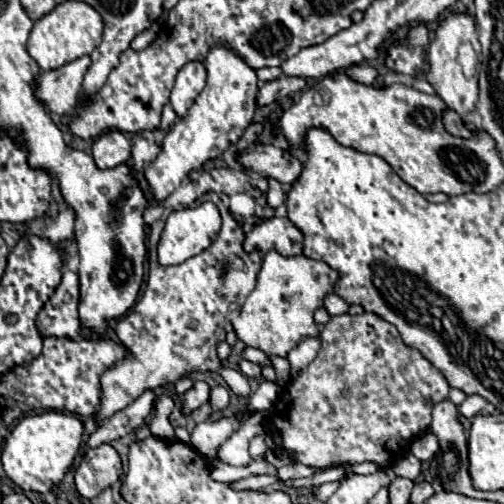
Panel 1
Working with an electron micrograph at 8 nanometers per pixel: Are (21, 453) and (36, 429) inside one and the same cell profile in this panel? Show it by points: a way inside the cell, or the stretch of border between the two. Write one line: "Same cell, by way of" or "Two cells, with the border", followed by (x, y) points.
Same cell, by way of (25, 423)

